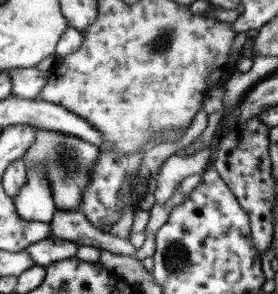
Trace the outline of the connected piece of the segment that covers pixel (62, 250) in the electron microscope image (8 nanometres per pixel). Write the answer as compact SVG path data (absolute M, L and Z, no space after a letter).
M52 236L33 243L28 248L28 254L30 254L31 259L34 259L36 266L48 268L58 261L76 257L78 255L78 247L79 243L77 242Z

